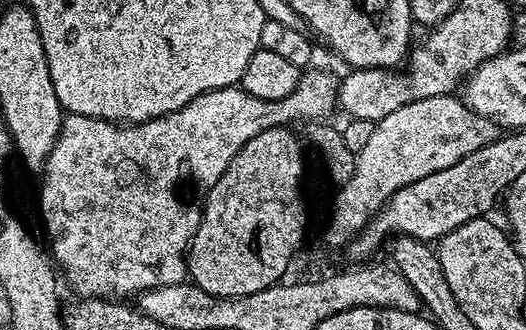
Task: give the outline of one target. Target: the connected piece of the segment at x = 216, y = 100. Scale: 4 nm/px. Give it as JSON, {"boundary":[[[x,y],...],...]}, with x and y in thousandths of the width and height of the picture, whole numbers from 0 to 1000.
{"boundary":[[[586,209],[551,294],[506,306],[464,279],[462,261],[424,264],[369,294],[346,330],[276,373],[222,373],[162,348],[124,345],[114,400],[84,491],[76,542],[76,664],[91,709],[89,745],[105,806],[129,842],[150,903],[240,906],[304,867],[352,855],[354,776],[376,694],[388,600],[430,524],[437,488],[475,427],[515,385],[553,376],[553,361],[616,367],[643,324],[646,255],[624,215]]]}

